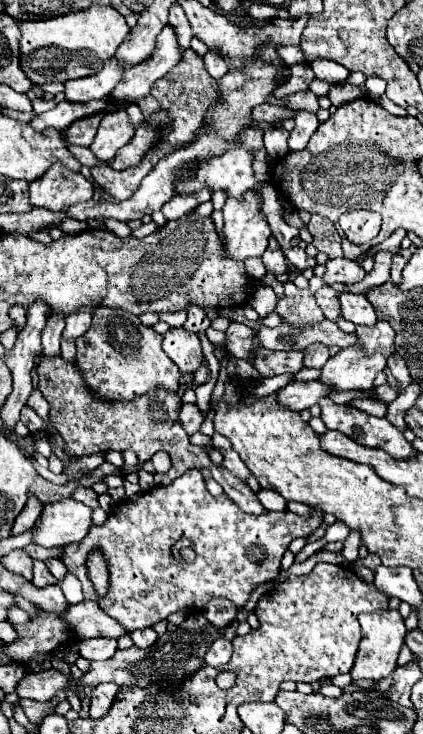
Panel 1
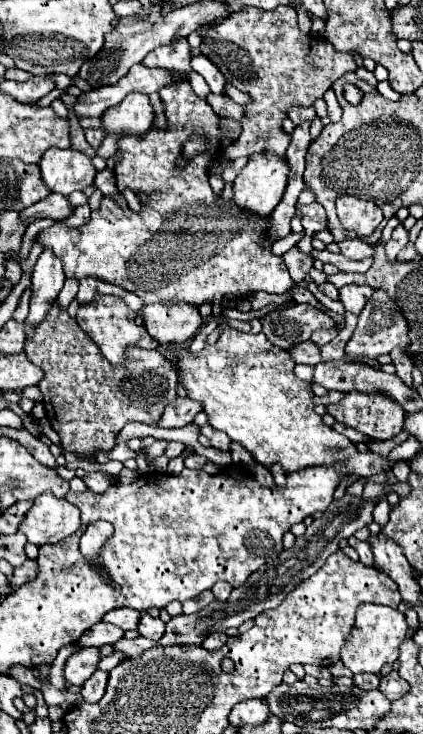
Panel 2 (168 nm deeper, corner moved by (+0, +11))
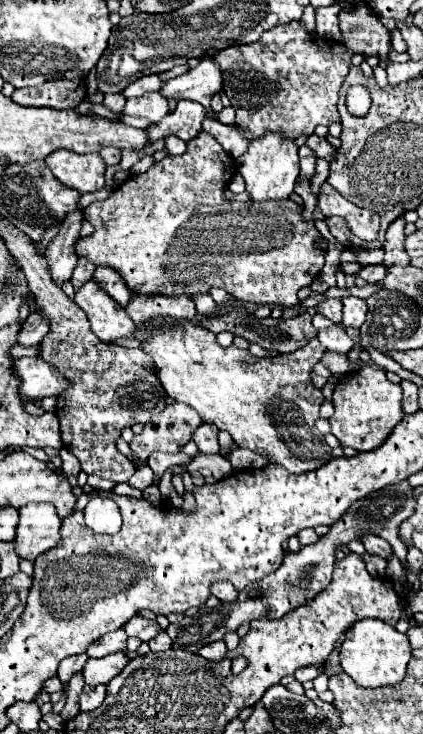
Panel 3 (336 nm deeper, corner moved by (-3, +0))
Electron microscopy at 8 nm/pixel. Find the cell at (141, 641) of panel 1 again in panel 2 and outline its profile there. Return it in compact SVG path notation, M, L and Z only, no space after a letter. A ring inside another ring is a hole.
M142 613L140 623L138 623L138 633L142 637L158 641L164 635L164 623L162 623L162 619L154 619L148 613Z

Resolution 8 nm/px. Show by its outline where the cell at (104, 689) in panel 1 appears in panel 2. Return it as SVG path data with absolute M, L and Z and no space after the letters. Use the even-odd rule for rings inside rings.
M96 671L82 687L82 697L88 703L96 703L102 699L102 693L106 693L106 683L108 683L108 673L106 671Z

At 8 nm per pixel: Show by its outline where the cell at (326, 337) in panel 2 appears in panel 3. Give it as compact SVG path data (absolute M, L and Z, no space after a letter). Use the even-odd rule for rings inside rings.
M335 324L335 326L331 326L331 328L319 330L319 332L317 332L317 338L319 338L319 342L321 342L327 350L339 352L339 354L347 354L347 352L355 346L355 342L347 336L347 332L345 332L345 328L343 328L341 324Z

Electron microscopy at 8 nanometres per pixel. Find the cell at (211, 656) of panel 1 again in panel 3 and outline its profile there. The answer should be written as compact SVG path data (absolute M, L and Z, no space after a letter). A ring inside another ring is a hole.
M219 640L219 642L213 642L213 644L207 644L199 650L199 656L203 656L205 660L211 660L211 662L219 662L223 660L227 654L227 648L225 648L225 642Z

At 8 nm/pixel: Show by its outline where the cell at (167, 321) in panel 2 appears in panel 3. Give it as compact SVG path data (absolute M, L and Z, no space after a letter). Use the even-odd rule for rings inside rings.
M131 294L125 312L135 324L145 324L155 316L173 316L177 320L193 320L197 310L189 296L137 296Z

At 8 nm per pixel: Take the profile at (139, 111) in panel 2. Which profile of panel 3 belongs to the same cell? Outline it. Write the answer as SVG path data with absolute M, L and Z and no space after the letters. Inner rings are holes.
M147 92L139 98L129 98L125 104L125 114L141 116L151 122L159 122L169 112L167 100L159 92Z

